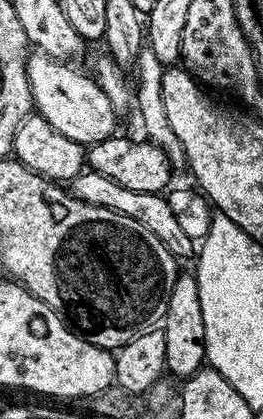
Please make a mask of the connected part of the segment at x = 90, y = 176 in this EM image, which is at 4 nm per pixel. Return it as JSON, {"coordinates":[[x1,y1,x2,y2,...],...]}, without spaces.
{"coordinates":[[90,168,84,169,83,173,71,181,69,190,77,200,85,200,85,204,97,204,101,208,121,212,121,216,133,216,133,220,145,224,145,228,149,228,149,232,153,232,153,236,157,236,157,240,161,240,161,244,165,244,165,248,169,248,176,259,184,260,183,258,190,254,192,257,196,253,197,244,189,236,185,236,181,223,173,217,173,211,163,194,133,192,133,188,121,188,117,180,109,180,109,176,101,176,101,172]]}

